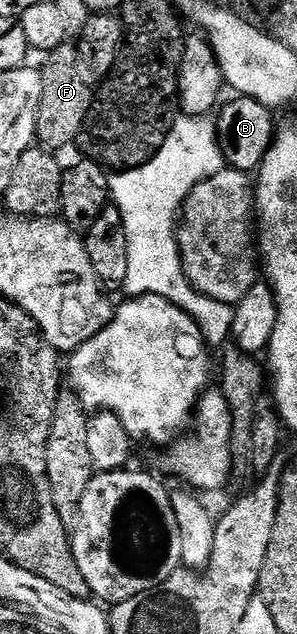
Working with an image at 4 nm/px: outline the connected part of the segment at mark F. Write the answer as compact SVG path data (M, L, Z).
M66 41L44 56L45 67L40 68L43 93L37 110L36 138L46 149L58 149L76 144L77 135L84 125L95 98L95 76L81 59L81 52Z

